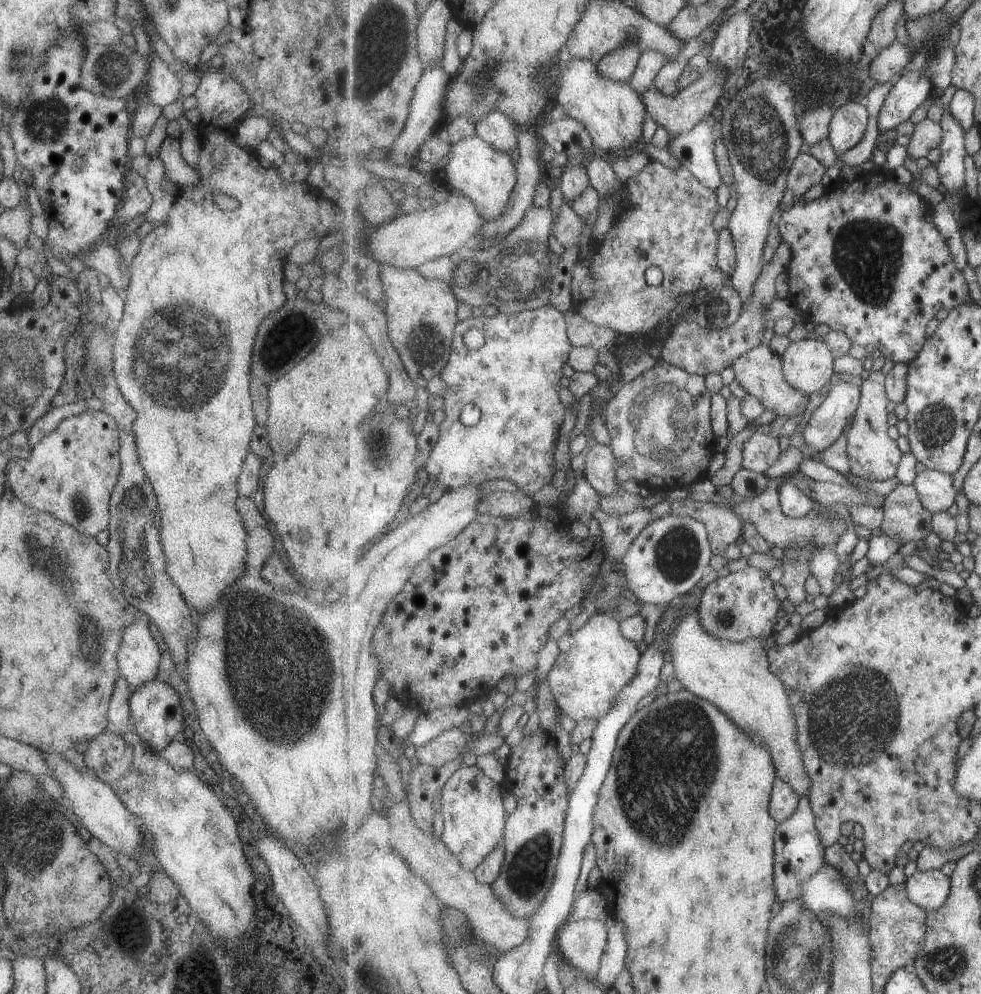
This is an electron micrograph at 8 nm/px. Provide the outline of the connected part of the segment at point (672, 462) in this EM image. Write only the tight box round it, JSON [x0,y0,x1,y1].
[606,358,718,492]

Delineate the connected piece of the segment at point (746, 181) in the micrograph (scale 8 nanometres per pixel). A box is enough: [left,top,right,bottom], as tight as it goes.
[722,79,806,303]

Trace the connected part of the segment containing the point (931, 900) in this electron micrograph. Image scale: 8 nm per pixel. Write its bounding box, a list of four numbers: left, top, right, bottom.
[905,870,952,911]

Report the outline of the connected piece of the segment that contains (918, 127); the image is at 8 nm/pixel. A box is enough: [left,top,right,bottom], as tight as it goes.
[907,118,944,160]

